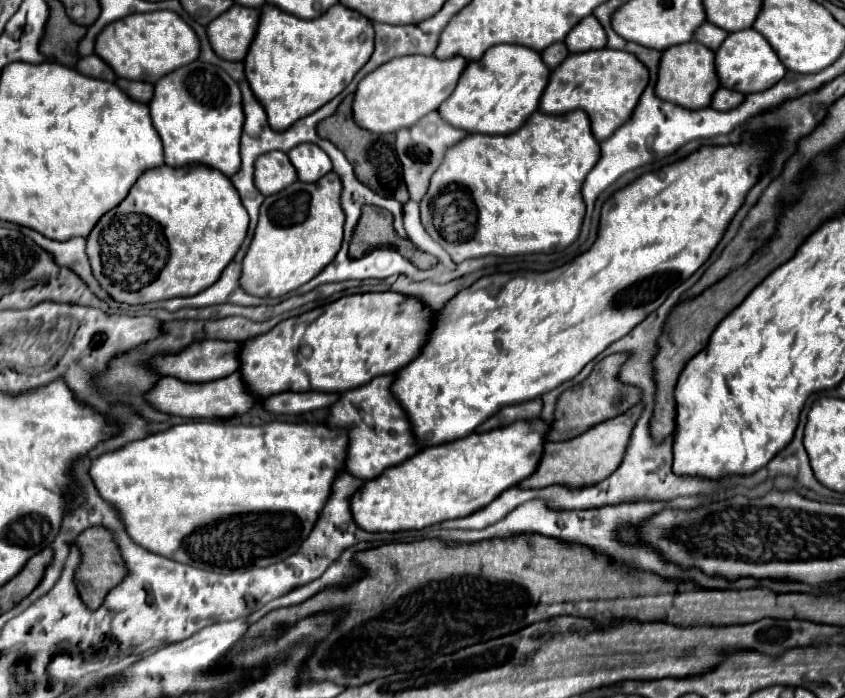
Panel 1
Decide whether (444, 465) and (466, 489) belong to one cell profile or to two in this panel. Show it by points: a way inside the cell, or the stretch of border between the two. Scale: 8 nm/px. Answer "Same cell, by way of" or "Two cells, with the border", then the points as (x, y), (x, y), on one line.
Same cell, by way of (456, 477)

